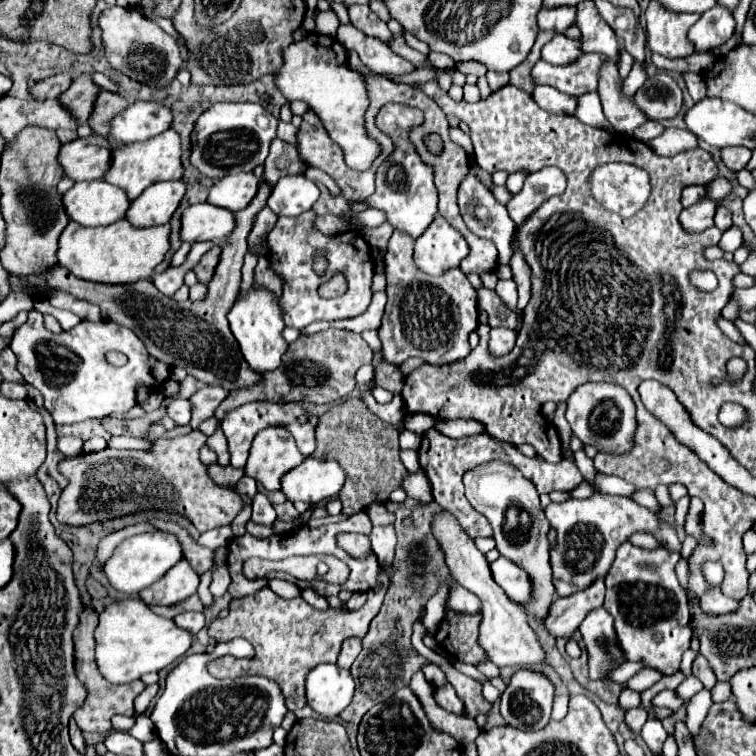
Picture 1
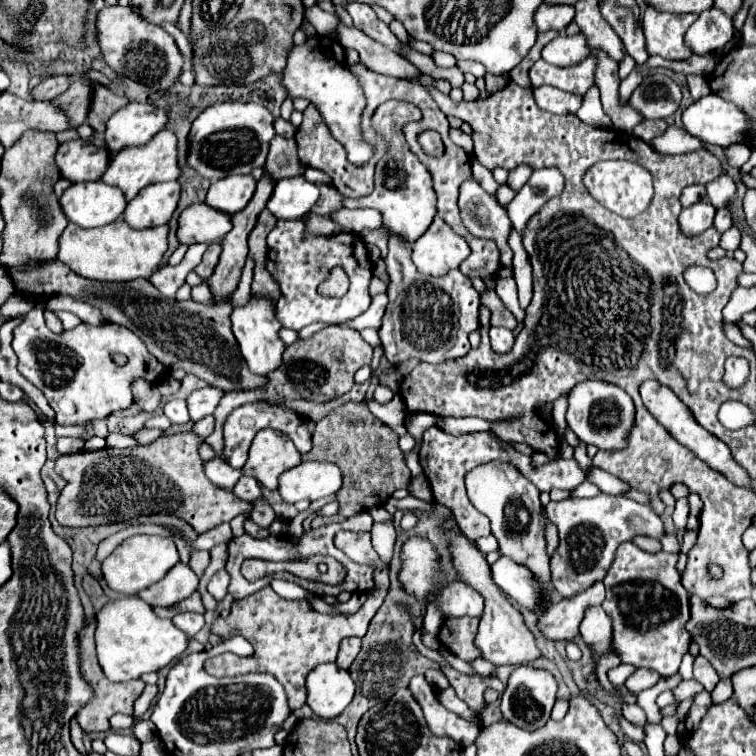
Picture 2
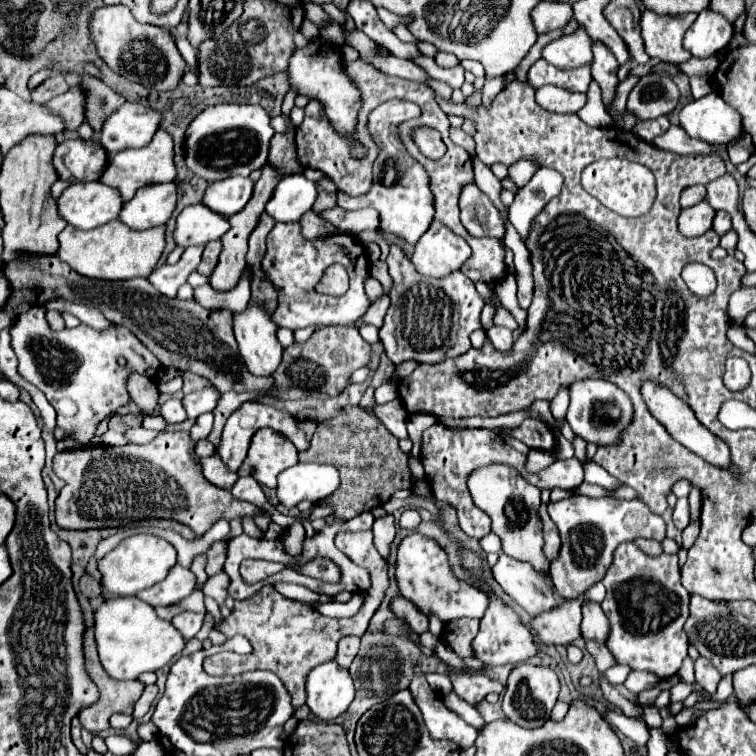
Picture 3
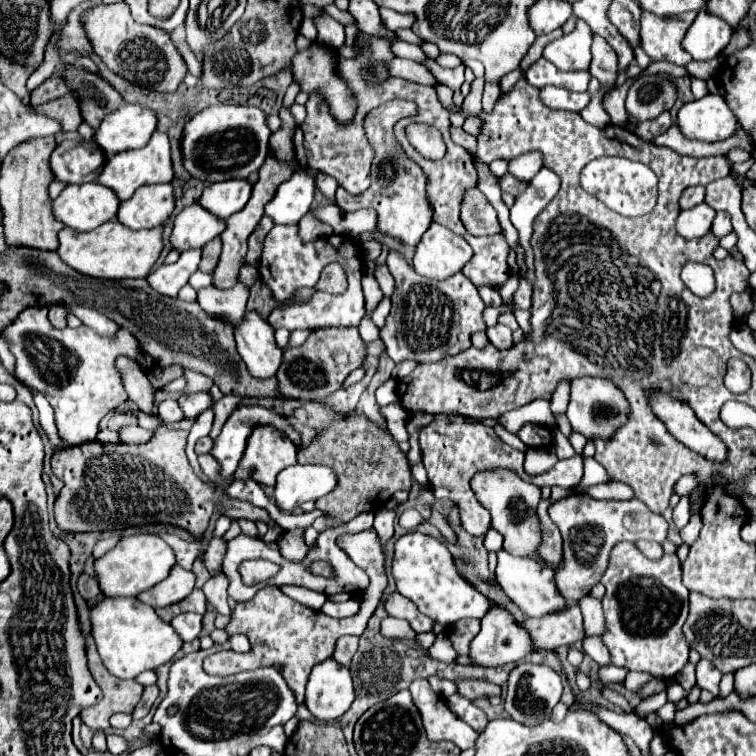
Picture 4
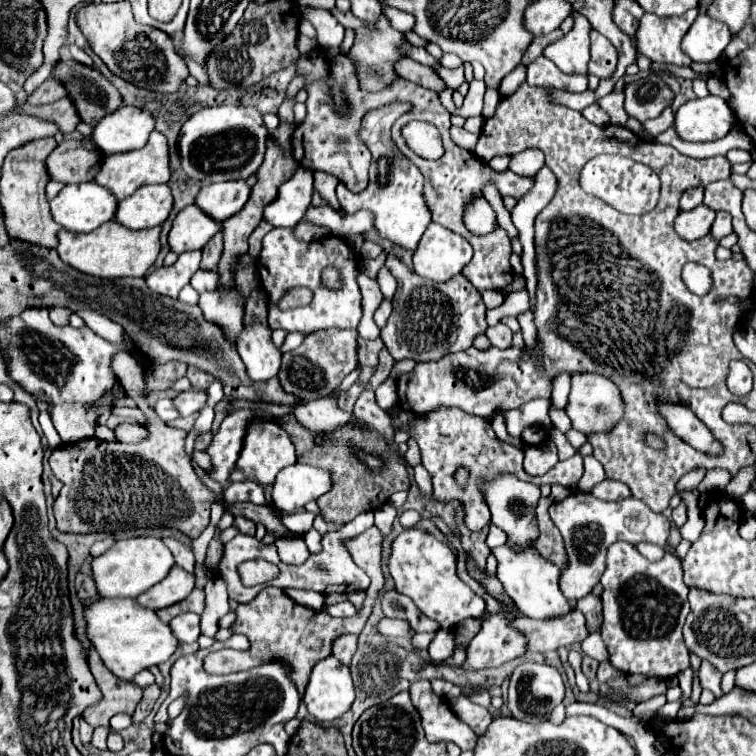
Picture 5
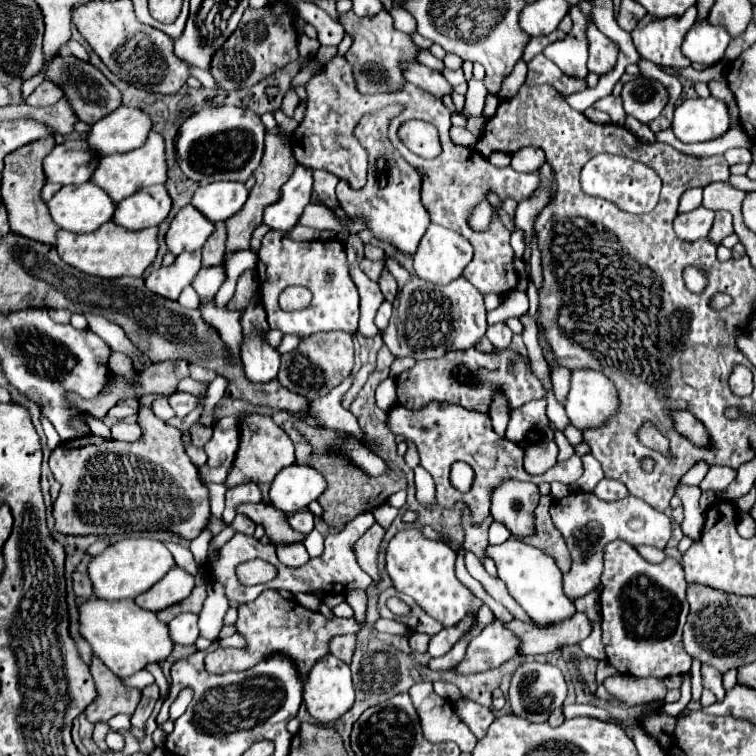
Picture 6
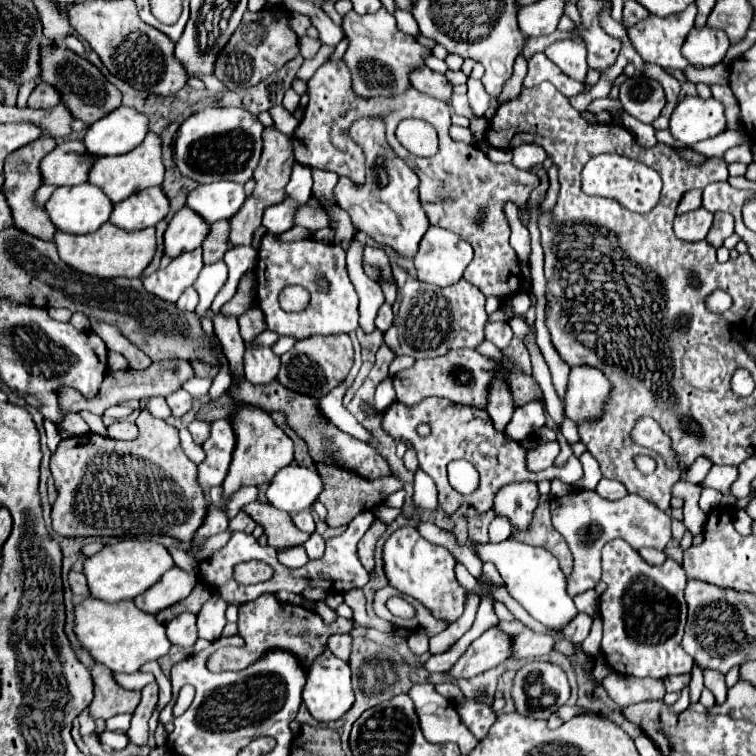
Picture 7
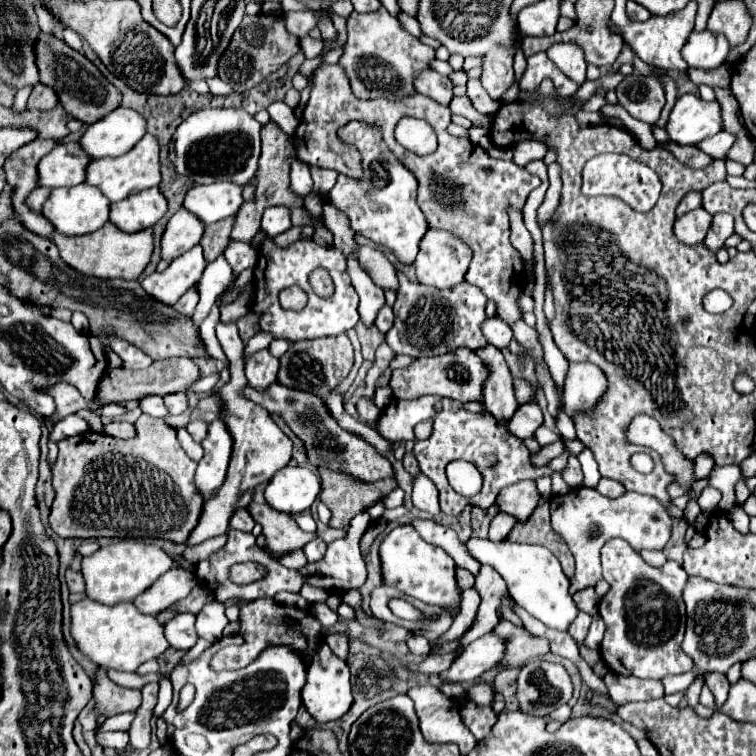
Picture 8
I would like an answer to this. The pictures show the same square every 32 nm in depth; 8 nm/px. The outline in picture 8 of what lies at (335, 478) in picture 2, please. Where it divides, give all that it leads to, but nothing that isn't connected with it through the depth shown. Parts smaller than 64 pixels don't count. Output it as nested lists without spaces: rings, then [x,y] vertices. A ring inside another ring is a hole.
[[[284,466],[274,478],[268,482],[264,490],[266,502],[290,516],[298,516],[312,506],[316,496],[320,494],[320,480],[310,468],[300,466]]]

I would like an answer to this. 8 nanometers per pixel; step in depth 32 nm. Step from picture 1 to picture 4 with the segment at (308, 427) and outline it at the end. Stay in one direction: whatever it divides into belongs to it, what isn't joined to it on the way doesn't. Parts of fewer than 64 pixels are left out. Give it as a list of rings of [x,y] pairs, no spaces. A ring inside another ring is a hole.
[[[240,406],[236,408],[228,420],[222,426],[220,436],[214,440],[212,456],[220,464],[220,476],[228,478],[238,468],[238,462],[242,458],[242,452],[246,448],[246,438],[258,424],[270,424],[278,430],[284,430],[288,438],[298,444],[298,434],[292,430],[292,424],[288,418],[274,414],[272,410],[266,410],[262,406]]]

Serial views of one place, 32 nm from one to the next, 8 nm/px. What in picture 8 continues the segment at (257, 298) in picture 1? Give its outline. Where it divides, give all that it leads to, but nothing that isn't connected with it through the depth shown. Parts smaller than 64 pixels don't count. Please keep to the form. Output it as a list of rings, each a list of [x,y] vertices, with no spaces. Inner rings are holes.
[[[260,350],[254,356],[250,356],[246,362],[246,368],[244,368],[250,388],[266,392],[268,386],[276,382],[278,366],[280,366],[278,358],[274,358],[268,350]]]

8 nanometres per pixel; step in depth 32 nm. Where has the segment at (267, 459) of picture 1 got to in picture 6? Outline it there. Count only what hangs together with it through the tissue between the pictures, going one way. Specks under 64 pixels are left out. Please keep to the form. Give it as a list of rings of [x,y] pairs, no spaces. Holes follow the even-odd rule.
[[[246,412],[244,420],[240,420],[240,446],[236,452],[236,460],[232,464],[232,470],[224,482],[224,486],[230,490],[240,484],[270,484],[274,476],[290,466],[294,462],[294,444],[288,438],[288,434],[274,424],[274,420],[266,414],[258,412]]]

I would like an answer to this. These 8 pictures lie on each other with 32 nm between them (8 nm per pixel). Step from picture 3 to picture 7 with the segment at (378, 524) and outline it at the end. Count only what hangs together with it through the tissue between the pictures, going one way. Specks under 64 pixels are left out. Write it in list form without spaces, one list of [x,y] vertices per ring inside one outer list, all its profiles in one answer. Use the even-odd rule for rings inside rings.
[[[380,505],[376,514],[376,518],[382,520],[384,524],[389,525],[401,514],[401,508],[391,508],[386,505]]]

